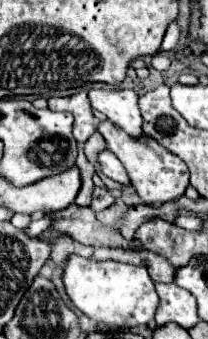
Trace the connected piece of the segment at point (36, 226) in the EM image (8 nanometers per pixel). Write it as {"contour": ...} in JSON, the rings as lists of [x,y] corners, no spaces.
{"contour":[[[42,217],[40,221],[32,221],[30,227],[28,227],[28,235],[30,237],[38,237],[40,233],[48,231],[48,227],[50,227],[50,217]]]}

